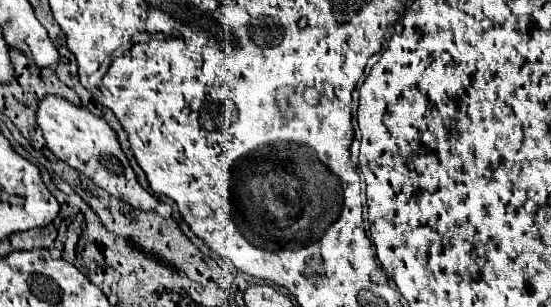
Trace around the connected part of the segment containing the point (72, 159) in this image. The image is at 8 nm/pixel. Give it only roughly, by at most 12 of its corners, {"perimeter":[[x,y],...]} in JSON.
{"perimeter":[[48,94],[36,124],[48,150],[140,210],[138,184],[114,130],[88,108]]}

